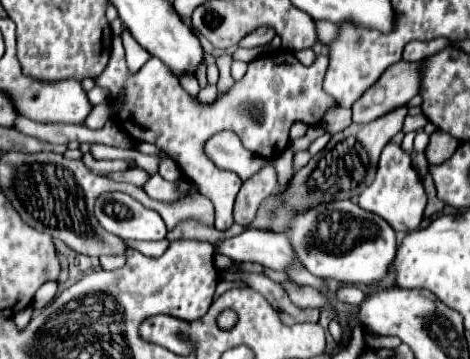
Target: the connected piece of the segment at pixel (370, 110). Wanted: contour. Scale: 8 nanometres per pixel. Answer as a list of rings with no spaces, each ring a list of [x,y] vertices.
[[[398,62],[390,66],[382,78],[366,90],[366,94],[352,106],[352,122],[366,124],[374,122],[382,114],[396,110],[408,104],[410,98],[418,94],[418,80],[420,80],[420,62]]]

